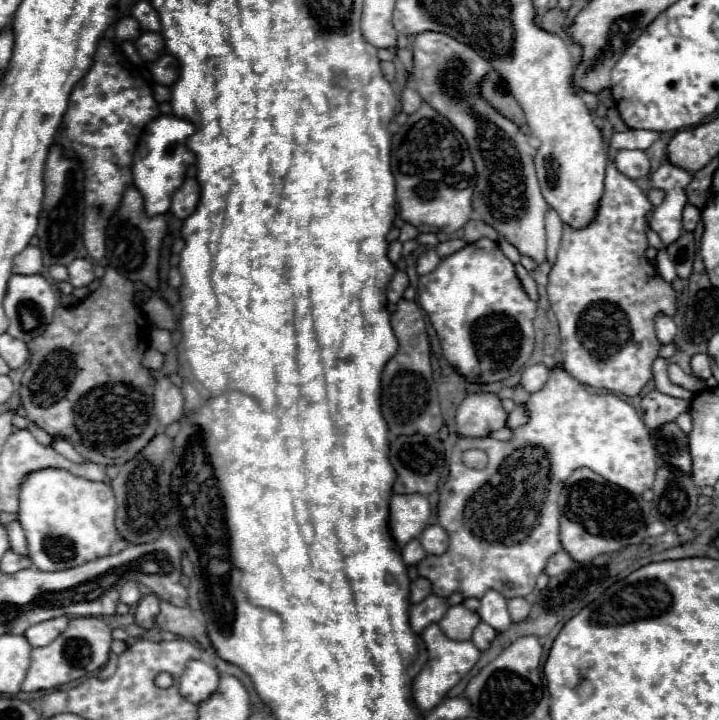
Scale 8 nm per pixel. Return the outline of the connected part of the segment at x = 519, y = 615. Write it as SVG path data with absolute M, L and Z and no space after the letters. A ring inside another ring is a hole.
M511 599L509 601L509 609L511 609L511 619L513 619L513 623L519 623L519 621L523 621L525 617L527 617L527 613L529 613L529 605L527 605L527 601L525 599Z

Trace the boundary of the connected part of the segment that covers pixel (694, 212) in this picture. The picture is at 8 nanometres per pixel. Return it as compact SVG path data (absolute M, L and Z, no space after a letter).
M687 203L685 211L683 211L683 229L685 231L693 231L695 225L699 223L699 219L701 219L701 211L695 205Z

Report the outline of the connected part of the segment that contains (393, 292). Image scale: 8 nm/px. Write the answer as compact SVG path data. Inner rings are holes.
M397 271L397 273L393 275L389 287L387 287L387 299L389 299L389 303L397 303L397 301L403 297L403 293L405 293L407 287L409 287L409 277L407 277L407 273L405 273L405 271Z

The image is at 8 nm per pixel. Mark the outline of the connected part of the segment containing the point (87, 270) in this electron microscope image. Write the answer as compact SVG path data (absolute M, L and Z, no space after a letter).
M75 259L69 265L69 283L73 287L87 287L93 279L93 263L89 259Z

